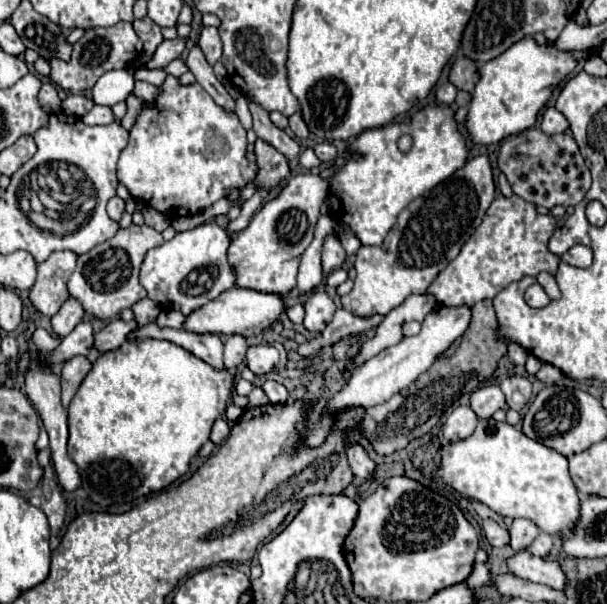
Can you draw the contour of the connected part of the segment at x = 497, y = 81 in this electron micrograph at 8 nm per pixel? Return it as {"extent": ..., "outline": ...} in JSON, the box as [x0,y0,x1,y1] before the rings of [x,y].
{"extent":[465,37,591,145],"outline":[[[525,37],[523,41],[517,41],[507,49],[507,53],[501,53],[499,57],[487,61],[487,65],[479,67],[479,81],[475,83],[475,89],[471,93],[469,111],[465,117],[465,127],[473,143],[477,145],[491,145],[507,139],[509,135],[519,135],[521,131],[529,129],[537,121],[537,113],[545,103],[549,101],[553,89],[573,71],[577,65],[577,59],[587,59],[591,51],[559,51],[553,43],[537,45],[533,37]]]}

